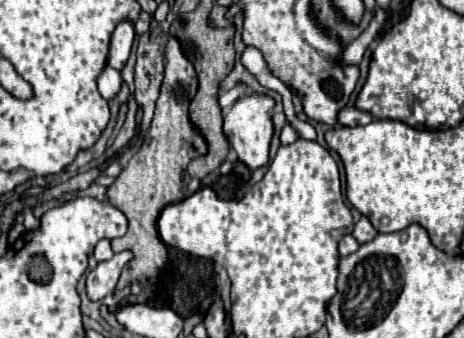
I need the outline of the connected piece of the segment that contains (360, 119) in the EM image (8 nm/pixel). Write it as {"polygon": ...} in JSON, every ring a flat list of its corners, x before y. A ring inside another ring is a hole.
{"polygon":[[349,106,349,108,343,108,339,112,339,122,343,126,357,126,357,124,369,124,373,122,373,116,369,112,363,112,359,110,357,106]]}

